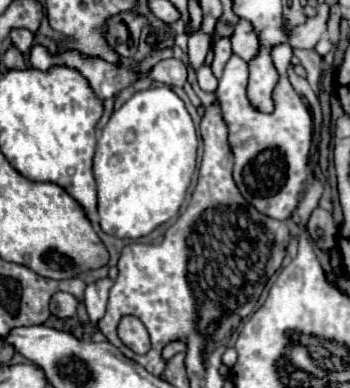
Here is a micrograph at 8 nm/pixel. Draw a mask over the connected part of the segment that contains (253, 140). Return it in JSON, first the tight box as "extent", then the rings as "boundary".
{"extent":[218,43,312,221],"boundary":[[[282,43],[270,51],[272,63],[278,71],[278,83],[272,91],[274,111],[262,113],[246,95],[248,87],[248,63],[232,55],[224,67],[224,75],[218,81],[218,99],[224,121],[228,125],[228,143],[234,153],[234,183],[242,197],[262,215],[286,221],[292,217],[304,185],[310,181],[310,147],[312,147],[312,117],[300,95],[288,81],[288,65],[292,59],[292,47]]]}

